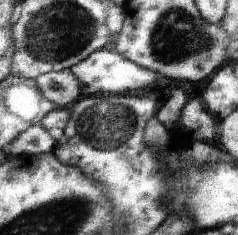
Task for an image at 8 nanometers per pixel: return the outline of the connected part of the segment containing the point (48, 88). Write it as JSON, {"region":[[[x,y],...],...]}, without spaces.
{"region":[[[70,68],[44,73],[36,79],[36,83],[44,97],[58,107],[70,107],[76,103],[80,97],[80,87],[83,87]]]}

